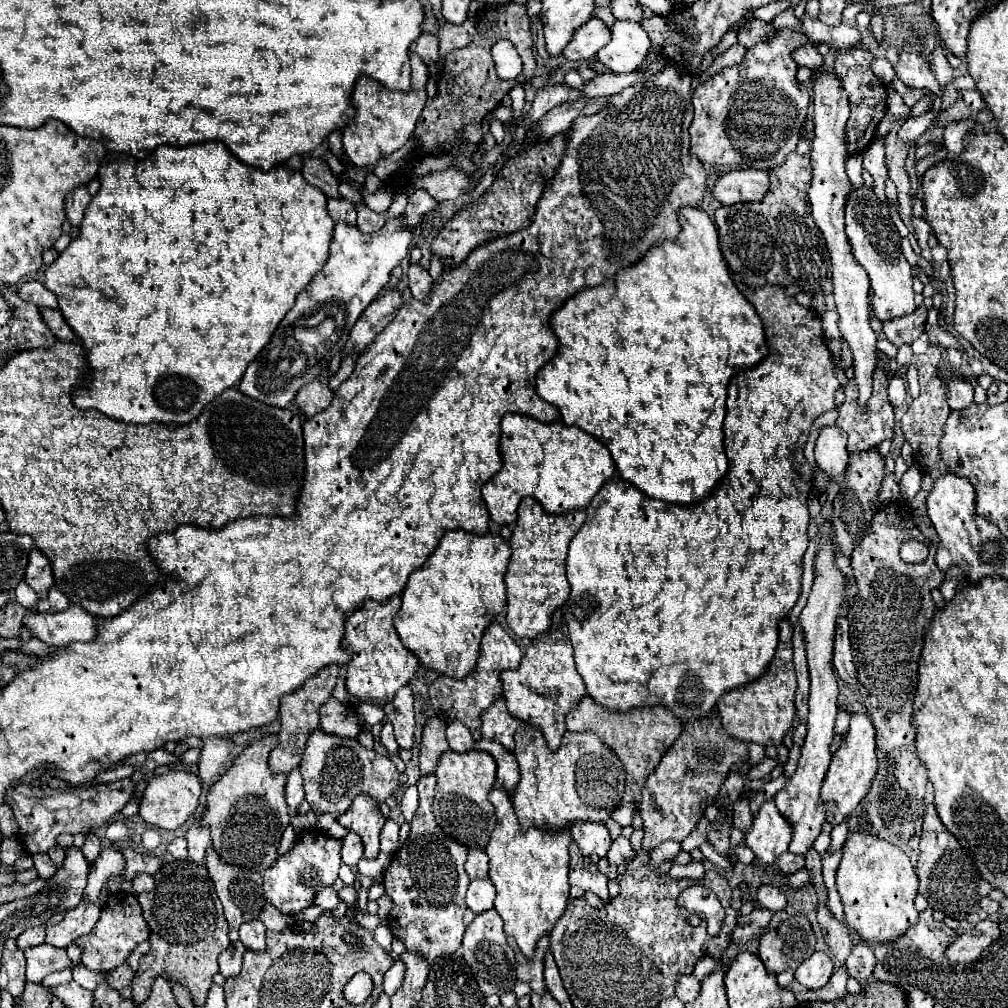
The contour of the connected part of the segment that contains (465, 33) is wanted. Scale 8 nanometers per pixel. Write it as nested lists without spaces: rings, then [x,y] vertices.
[[[466,19],[464,23],[460,25],[454,25],[454,23],[440,23],[438,25],[438,37],[440,37],[440,61],[438,61],[438,67],[442,65],[444,57],[454,51],[454,49],[460,49],[464,45],[468,45],[472,41],[472,35],[474,35],[474,19]]]

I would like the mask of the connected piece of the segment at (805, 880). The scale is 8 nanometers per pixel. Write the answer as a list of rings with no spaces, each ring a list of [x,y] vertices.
[[[805,868],[800,869],[794,874],[787,875],[786,877],[787,884],[794,889],[798,889],[805,886],[809,883],[809,881],[810,877],[808,875],[808,871],[806,871]]]

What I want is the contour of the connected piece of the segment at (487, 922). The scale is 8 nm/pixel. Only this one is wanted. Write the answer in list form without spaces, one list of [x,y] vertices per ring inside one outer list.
[[[490,909],[474,917],[474,921],[466,927],[464,931],[464,941],[462,941],[462,953],[466,963],[472,969],[472,975],[478,983],[478,987],[486,995],[502,995],[506,991],[514,989],[516,983],[516,959],[514,959],[514,949],[506,943],[506,935],[502,931],[502,921],[500,915]]]

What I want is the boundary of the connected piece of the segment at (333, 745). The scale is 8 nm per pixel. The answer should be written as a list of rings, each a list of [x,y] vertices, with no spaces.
[[[316,729],[308,737],[300,761],[300,771],[304,777],[306,801],[310,803],[312,811],[316,815],[330,813],[334,817],[340,817],[358,793],[368,793],[376,803],[386,801],[398,785],[400,777],[396,765],[388,757],[364,749],[356,739],[328,735],[322,729]]]

